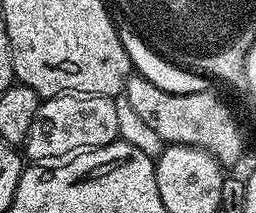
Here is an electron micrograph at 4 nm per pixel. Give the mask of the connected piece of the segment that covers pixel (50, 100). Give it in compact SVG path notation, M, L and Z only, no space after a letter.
M84 94L50 96L42 99L40 106L35 110L35 118L31 118L23 152L33 162L57 162L91 148L113 144L117 139L119 121L114 97Z

